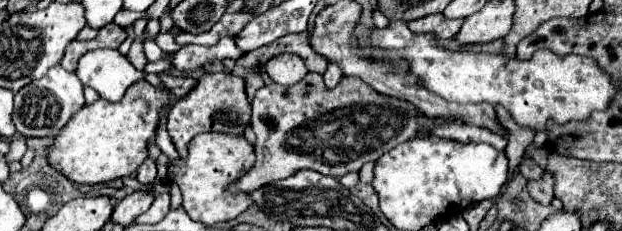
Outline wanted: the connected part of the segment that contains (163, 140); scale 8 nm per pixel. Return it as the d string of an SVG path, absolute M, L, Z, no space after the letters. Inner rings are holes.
M165 107L165 111L161 113L161 123L159 123L159 129L157 129L157 135L155 135L155 143L157 143L157 147L169 157L169 161L177 161L177 159L181 159L181 157L179 157L177 149L173 147L173 141L171 141L167 129L165 129L165 121L167 121L165 115L167 115L167 107Z

